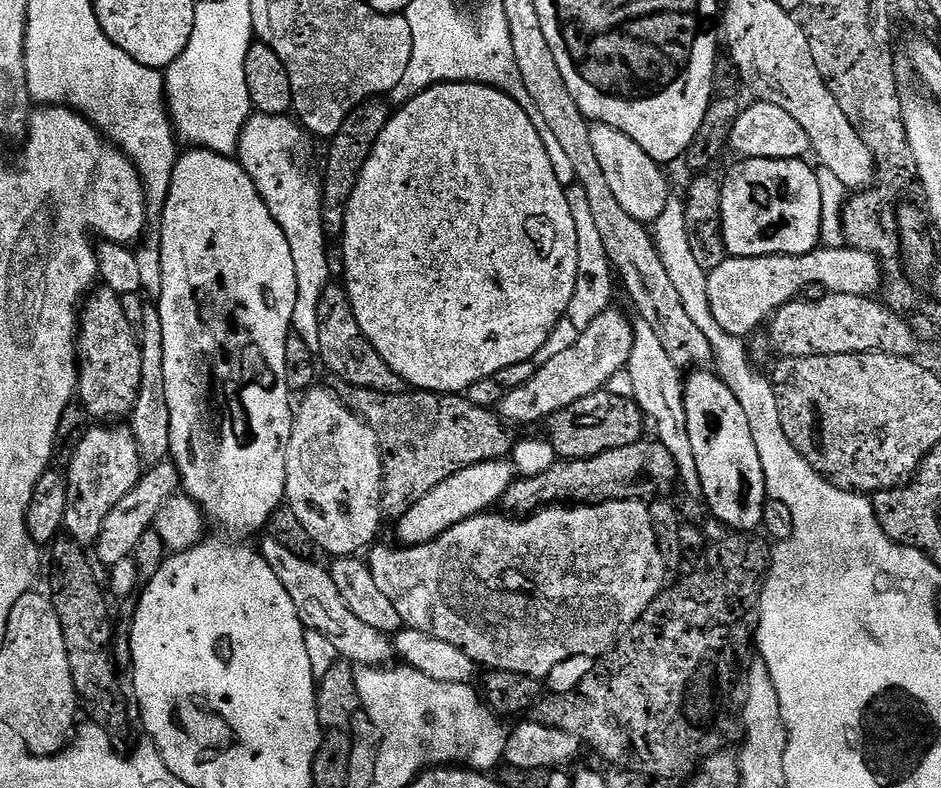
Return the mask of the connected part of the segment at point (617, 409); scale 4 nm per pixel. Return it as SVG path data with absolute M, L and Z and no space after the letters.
M607 390L578 398L574 406L549 416L546 421L557 457L561 460L581 460L602 454L618 446L630 446L645 435L646 417L636 401L626 396L612 396Z

